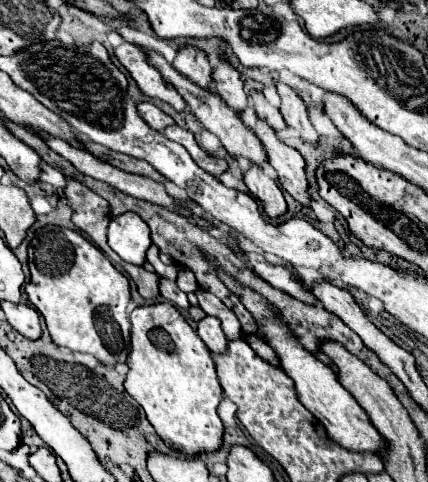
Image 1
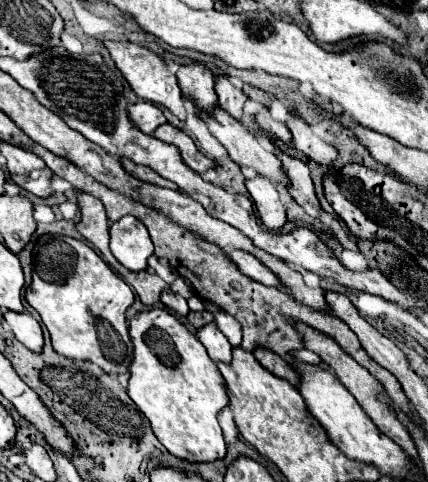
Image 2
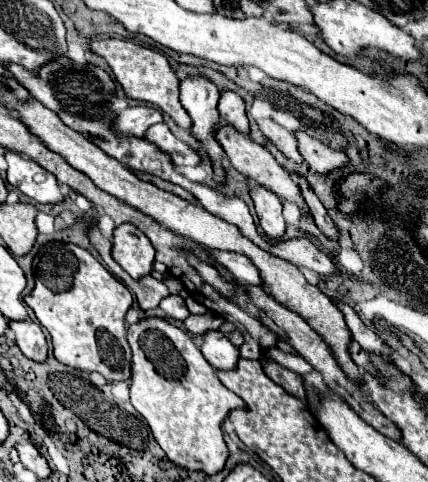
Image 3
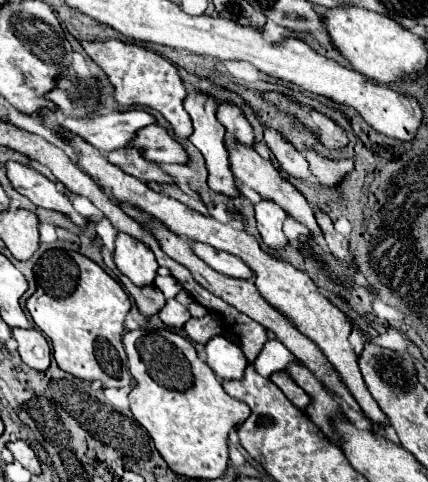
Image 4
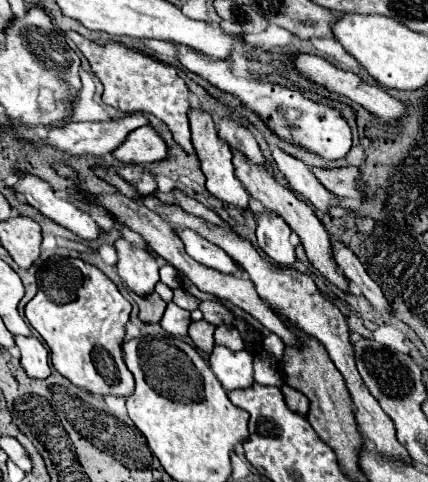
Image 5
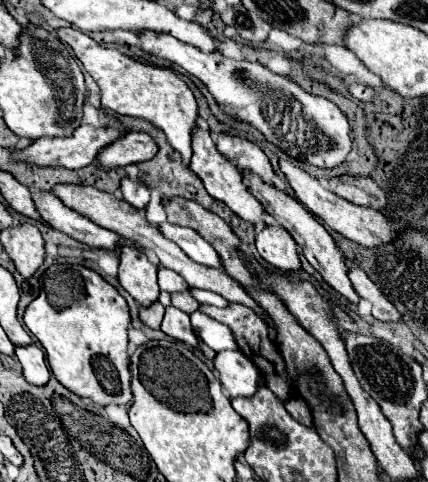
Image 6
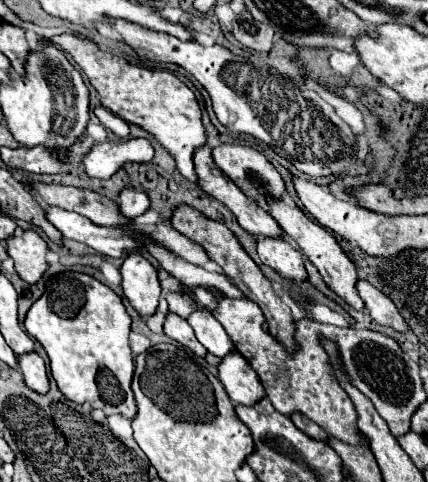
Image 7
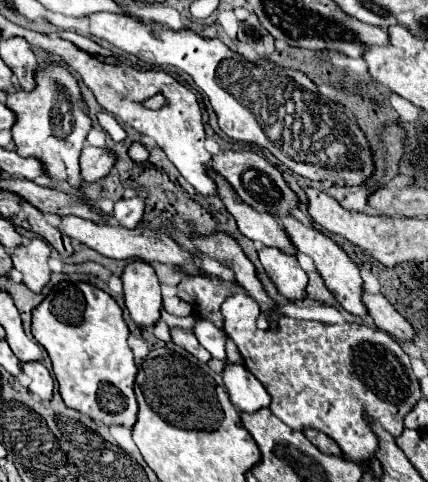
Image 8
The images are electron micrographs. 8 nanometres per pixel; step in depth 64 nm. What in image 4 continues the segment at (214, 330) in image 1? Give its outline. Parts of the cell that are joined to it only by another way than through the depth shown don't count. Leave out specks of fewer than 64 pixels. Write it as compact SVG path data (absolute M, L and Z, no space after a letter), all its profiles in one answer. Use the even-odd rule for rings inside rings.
M214 336L206 344L206 358L208 366L220 380L242 380L248 360L238 344L230 342L224 336Z

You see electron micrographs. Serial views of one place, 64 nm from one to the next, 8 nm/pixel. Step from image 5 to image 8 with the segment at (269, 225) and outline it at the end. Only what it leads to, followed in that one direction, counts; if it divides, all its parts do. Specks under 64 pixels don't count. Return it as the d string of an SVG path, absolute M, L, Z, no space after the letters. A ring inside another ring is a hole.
M262 248L258 256L268 278L286 300L296 302L304 298L308 276L298 266L298 260L294 256L284 256L276 248Z

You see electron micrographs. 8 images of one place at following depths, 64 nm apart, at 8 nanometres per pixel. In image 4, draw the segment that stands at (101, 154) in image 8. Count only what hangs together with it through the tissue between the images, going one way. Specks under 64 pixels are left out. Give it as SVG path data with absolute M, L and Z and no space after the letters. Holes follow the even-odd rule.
M150 124L146 128L140 128L130 142L130 148L140 150L144 160L154 160L154 162L176 162L184 164L188 162L186 152L180 148L180 144L168 136L168 132L156 124Z

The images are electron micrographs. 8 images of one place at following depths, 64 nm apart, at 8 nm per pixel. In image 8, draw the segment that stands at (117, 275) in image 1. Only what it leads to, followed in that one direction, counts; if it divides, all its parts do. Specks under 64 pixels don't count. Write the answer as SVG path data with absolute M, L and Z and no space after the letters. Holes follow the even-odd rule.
M62 282L60 286L68 286L68 288L54 288L48 294L48 298L38 308L34 308L32 336L40 346L46 348L52 360L52 372L60 384L60 394L66 406L82 414L88 414L92 420L98 420L104 426L118 424L118 426L132 428L138 414L138 402L134 396L134 378L138 368L134 364L134 356L128 346L130 332L122 318L120 306L112 300L110 294L84 282L78 284Z

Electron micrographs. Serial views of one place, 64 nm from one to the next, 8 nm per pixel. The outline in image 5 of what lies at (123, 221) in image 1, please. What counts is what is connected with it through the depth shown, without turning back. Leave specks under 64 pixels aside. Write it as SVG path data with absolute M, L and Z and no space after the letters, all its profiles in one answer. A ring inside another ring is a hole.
M120 238L116 242L116 250L118 250L118 276L122 278L122 282L138 296L146 298L154 292L156 284L158 284L158 262L154 256L146 254L140 248L134 248L128 240Z

